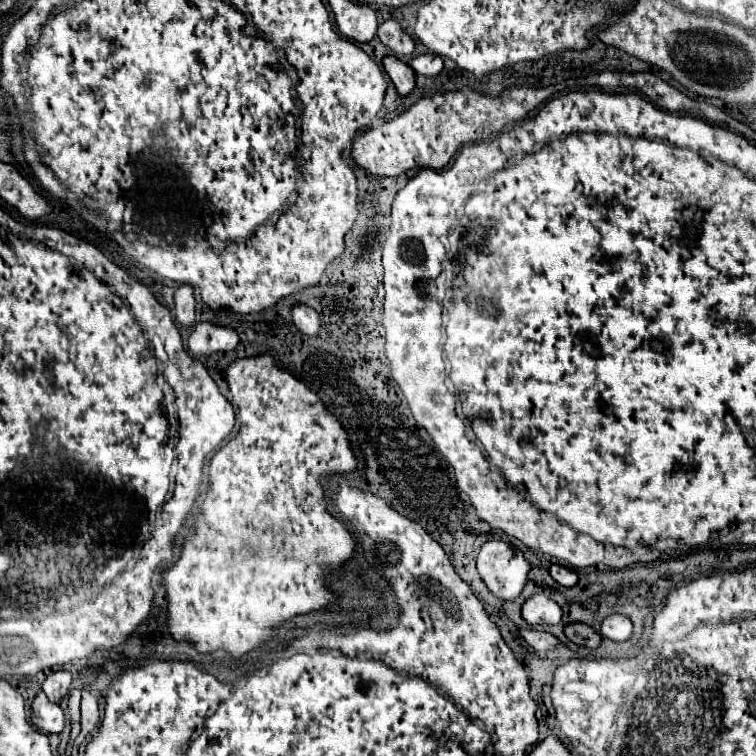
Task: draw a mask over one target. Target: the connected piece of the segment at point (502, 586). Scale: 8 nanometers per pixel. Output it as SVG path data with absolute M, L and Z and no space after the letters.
M503 541L485 543L477 555L477 571L483 583L503 601L515 601L521 595L529 569L523 553Z

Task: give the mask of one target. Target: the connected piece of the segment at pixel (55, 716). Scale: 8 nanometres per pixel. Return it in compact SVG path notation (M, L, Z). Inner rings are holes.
M43 691L37 693L31 705L31 721L45 733L61 733L65 729L65 713L59 705L51 703Z

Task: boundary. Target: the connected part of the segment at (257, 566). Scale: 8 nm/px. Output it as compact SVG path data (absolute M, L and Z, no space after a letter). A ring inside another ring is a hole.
M257 355L257 357L247 357L247 359L235 359L229 369L227 369L227 381L229 381L229 389L233 395L233 403L237 405L237 419L239 419L239 433L235 439L231 439L227 445L223 445L211 459L211 467L209 467L209 479L211 485L205 493L205 501L203 501L203 513L197 519L197 533L185 543L181 559L165 571L163 581L167 587L167 599L169 599L169 631L173 635L173 639L177 641L193 641L197 645L197 649L201 653L207 651L215 651L215 649L225 649L229 651L233 657L241 657L243 653L255 649L257 645L261 645L263 641L267 641L269 637L273 637L273 627L277 627L279 623L283 623L285 619L291 619L299 613L309 613L313 609L321 609L327 603L333 603L337 599L337 595L333 595L325 585L323 585L323 567L331 567L337 569L339 563L347 561L353 553L353 539L350 532L338 520L333 519L327 511L325 511L325 503L323 503L323 489L321 489L321 475L333 475L333 473L347 473L353 471L357 467L357 461L351 453L347 435L341 427L341 423L323 407L321 399L307 389L301 381L297 381L295 377L291 377L289 373L281 371L271 355Z

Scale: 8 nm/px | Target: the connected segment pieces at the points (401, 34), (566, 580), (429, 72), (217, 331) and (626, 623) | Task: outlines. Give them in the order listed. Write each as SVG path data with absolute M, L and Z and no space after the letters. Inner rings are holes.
M395 19L385 21L385 23L379 27L377 37L381 39L381 43L383 43L385 47L391 49L391 53L393 53L395 57L407 59L407 57L413 55L415 43L413 43L413 39L399 27L399 23L397 23Z
M551 565L549 573L551 573L551 577L553 577L559 585L563 585L563 587L567 587L567 589L575 587L577 581L579 581L579 575L577 575L573 569L565 567L565 565Z
M419 55L411 59L411 67L415 73L425 77L437 77L443 71L443 59L435 55Z
M211 323L195 325L189 337L189 353L191 355L211 355L211 353L227 353L233 351L239 343L239 335L229 327L215 327Z
M621 615L607 617L607 621L603 621L603 625L601 625L601 635L611 641L617 641L617 643L629 641L633 635L633 623Z

